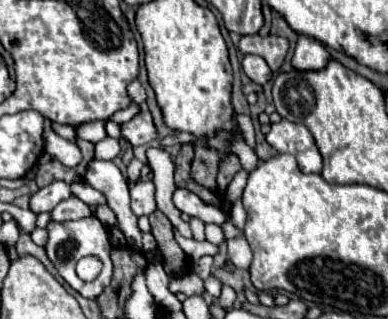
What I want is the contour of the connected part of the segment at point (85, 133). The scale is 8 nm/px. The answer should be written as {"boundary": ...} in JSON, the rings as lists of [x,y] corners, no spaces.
{"boundary":[[[86,123],[84,127],[76,127],[76,133],[80,139],[86,139],[90,143],[102,141],[102,127],[96,127],[96,123]]]}

